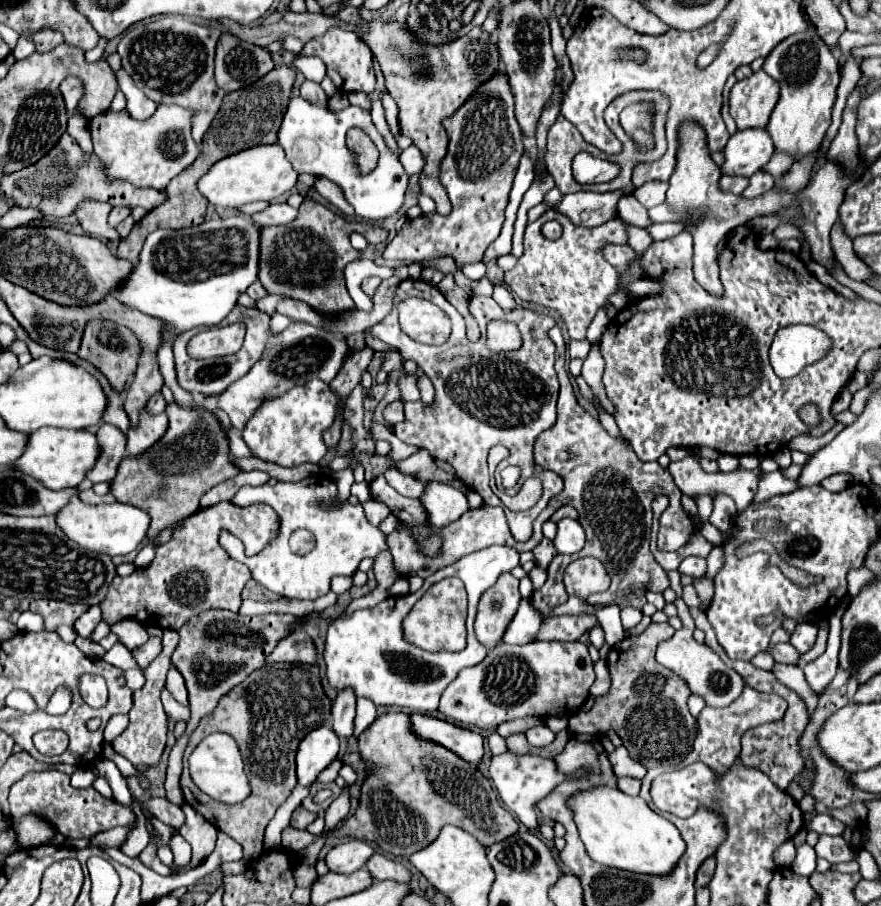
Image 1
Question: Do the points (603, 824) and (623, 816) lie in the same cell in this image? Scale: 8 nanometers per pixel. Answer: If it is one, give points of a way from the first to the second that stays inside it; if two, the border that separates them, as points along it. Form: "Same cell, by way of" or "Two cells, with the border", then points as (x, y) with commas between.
Same cell, by way of (613, 824)

